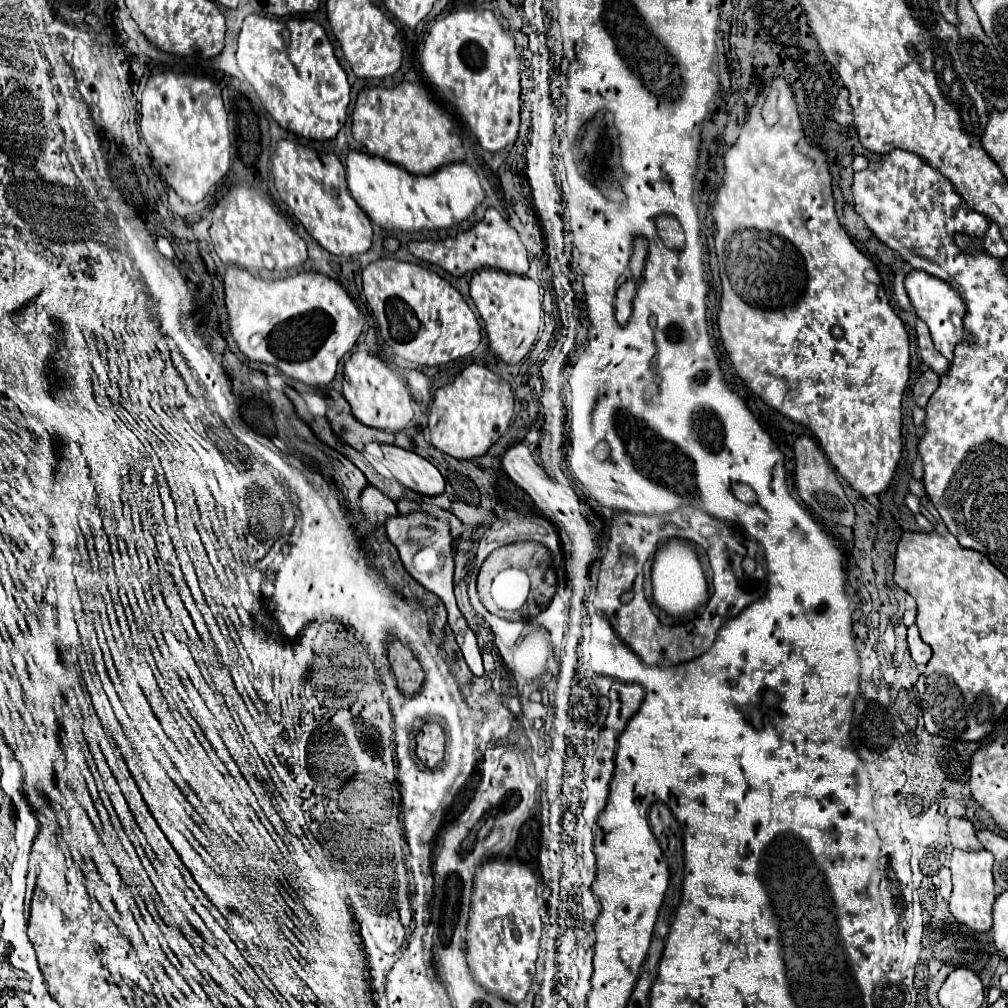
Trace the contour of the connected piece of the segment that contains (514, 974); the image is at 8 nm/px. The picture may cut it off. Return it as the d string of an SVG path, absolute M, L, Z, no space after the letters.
M490 859L474 875L466 955L474 981L498 997L518 1003L526 997L536 973L540 930L546 927L549 889L528 865L508 859Z

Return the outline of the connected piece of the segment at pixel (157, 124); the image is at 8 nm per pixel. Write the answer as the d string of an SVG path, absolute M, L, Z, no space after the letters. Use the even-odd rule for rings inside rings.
M161 71L144 87L140 131L170 187L188 203L200 203L230 169L230 133L221 88L208 77Z

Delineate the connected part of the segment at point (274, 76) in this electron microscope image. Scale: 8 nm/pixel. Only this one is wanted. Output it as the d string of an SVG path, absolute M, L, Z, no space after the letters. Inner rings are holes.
M248 15L244 19L240 37L238 37L238 51L236 51L238 65L258 93L262 105L266 111L278 121L280 127L306 137L306 139L334 139L340 127L346 121L346 107L350 103L350 85L346 79L344 69L340 67L334 49L326 37L326 31L312 19L290 19L290 21L280 21L280 19L270 19L262 15Z

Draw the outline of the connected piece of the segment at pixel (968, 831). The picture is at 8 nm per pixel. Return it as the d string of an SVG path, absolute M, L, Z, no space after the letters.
M952 817L948 821L948 833L950 833L952 845L958 847L958 849L982 849L980 841L976 839L974 827L972 827L972 823L968 819Z

